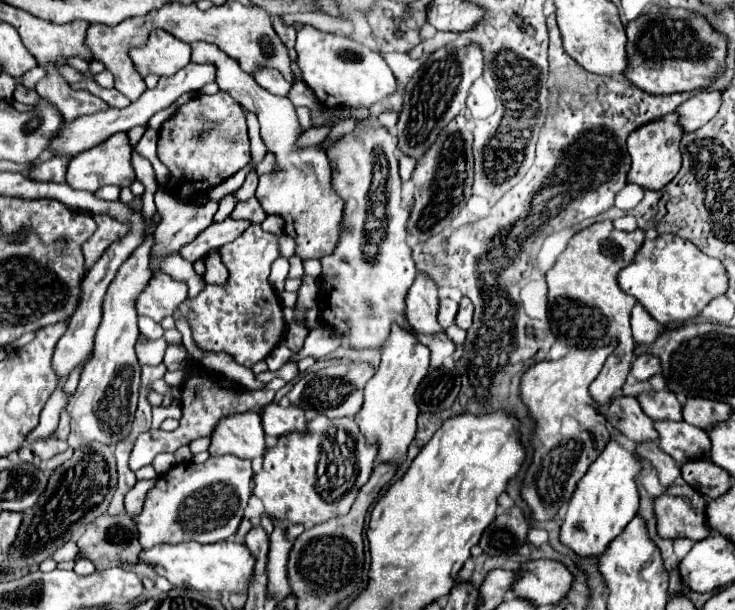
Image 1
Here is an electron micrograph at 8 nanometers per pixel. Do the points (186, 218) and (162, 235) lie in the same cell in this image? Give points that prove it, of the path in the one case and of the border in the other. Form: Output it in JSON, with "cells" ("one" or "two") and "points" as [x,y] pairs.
{"cells":"one","points":[[174,226]]}

